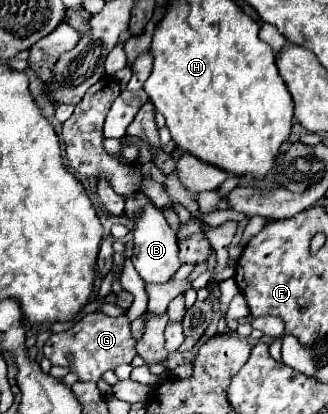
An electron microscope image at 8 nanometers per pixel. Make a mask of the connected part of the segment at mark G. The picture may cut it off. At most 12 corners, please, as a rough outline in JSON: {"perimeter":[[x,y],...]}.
{"perimeter":[[83,316],[51,334],[51,366],[97,382],[131,364],[135,340],[127,316]]}

